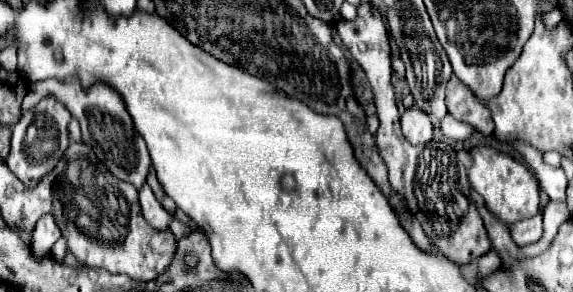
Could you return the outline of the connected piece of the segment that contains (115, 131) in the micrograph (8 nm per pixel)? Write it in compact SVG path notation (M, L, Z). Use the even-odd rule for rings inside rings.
M45 80L45 82L39 82L37 86L29 86L29 90L23 98L21 110L33 108L41 98L45 98L49 94L59 98L67 106L71 116L75 116L79 120L81 132L83 132L83 142L93 148L97 158L113 172L113 176L117 176L123 182L131 182L135 188L141 188L145 184L145 178L147 178L147 172L151 166L149 150L145 146L145 140L135 132L133 120L131 120L129 112L125 110L125 106L121 104L121 96L115 90L109 90L109 86L97 84L97 86L89 88L89 92L85 92L85 90L81 90L81 86L77 86L77 82Z

